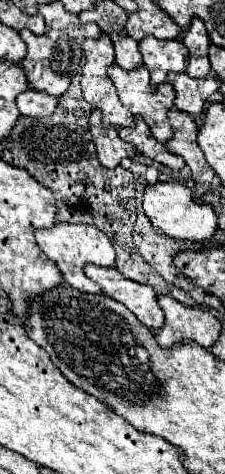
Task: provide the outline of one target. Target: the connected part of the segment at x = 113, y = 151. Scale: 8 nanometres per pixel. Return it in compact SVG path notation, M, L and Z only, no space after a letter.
M94 110L90 114L90 132L94 136L98 160L106 168L116 168L122 158L134 158L138 152L132 144L120 140L118 128L102 126L102 112Z

